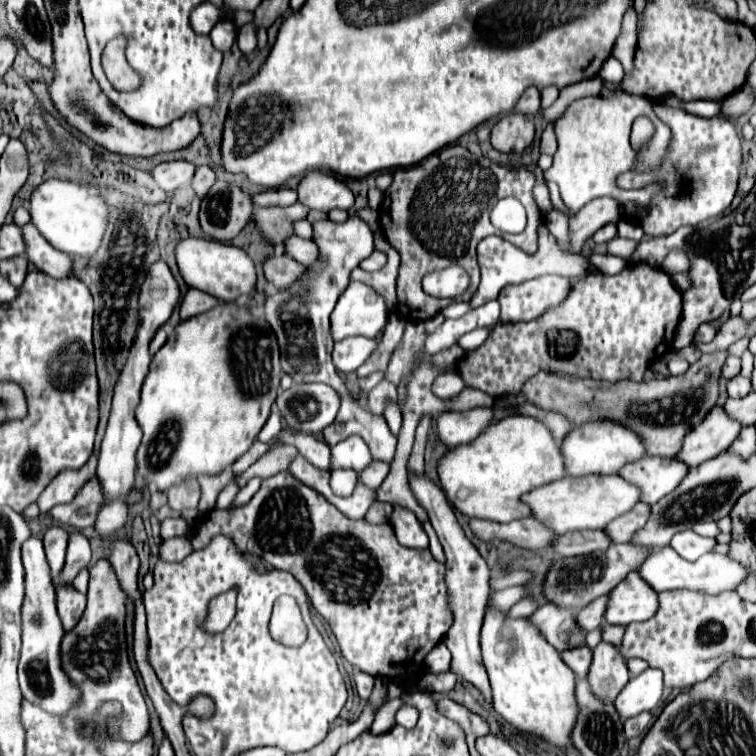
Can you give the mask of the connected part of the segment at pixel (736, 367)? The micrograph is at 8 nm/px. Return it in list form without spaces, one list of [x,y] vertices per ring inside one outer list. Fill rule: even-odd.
[[[727,356],[727,362],[725,362],[725,366],[723,366],[723,378],[733,378],[733,376],[737,376],[741,372],[741,358],[737,358],[737,356]]]

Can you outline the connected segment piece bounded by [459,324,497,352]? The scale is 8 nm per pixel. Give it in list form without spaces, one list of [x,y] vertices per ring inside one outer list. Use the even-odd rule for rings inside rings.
[[[493,324],[493,326],[489,326],[489,328],[479,328],[479,330],[473,330],[473,332],[465,334],[465,336],[459,340],[459,346],[461,346],[465,352],[477,350],[477,348],[489,338],[489,334],[491,334],[491,330],[493,330],[495,326],[497,326],[497,324]]]

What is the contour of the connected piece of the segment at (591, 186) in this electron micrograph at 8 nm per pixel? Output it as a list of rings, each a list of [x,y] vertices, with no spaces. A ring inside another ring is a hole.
[[[625,92],[613,96],[613,100],[589,96],[573,102],[555,122],[555,134],[559,148],[553,156],[553,166],[545,172],[545,180],[559,186],[561,200],[573,212],[579,212],[587,202],[595,198],[607,196],[607,192],[613,192],[613,188],[617,190],[615,178],[623,172],[633,170],[645,174],[659,170],[671,144],[671,128],[655,116],[651,102],[647,98],[631,96]],[[637,116],[647,116],[655,126],[653,138],[641,150],[635,150],[629,144],[631,124]]]

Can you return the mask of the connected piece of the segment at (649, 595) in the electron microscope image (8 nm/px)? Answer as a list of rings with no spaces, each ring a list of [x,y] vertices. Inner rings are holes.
[[[629,572],[629,576],[609,594],[605,620],[621,626],[645,622],[657,614],[657,608],[657,592],[641,580],[639,572]]]

